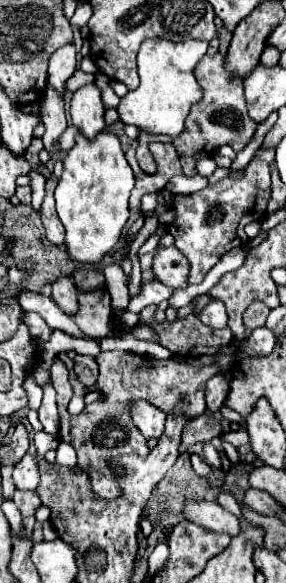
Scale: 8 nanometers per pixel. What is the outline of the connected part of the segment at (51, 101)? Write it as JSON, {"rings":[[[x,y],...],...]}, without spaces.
{"rings":[[[47,86],[41,100],[41,120],[45,124],[43,146],[49,154],[53,154],[63,130],[67,128],[67,120],[63,112],[63,100],[55,98],[55,90],[51,90],[51,86]]]}

